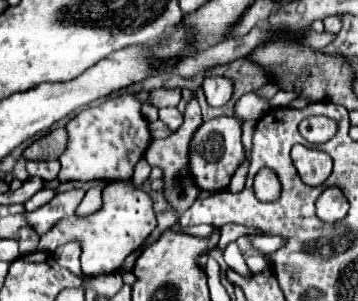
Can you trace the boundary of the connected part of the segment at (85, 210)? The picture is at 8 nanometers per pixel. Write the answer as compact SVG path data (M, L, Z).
M102 184L90 188L78 206L78 216L88 216L102 206Z

